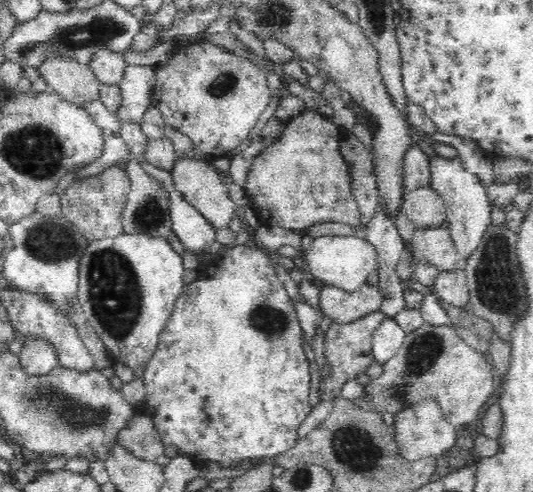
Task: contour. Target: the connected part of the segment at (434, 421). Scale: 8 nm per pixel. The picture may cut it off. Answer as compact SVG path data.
M429 397L405 407L394 416L394 437L401 456L410 462L437 457L448 452L457 439L457 429L445 418L439 403Z

